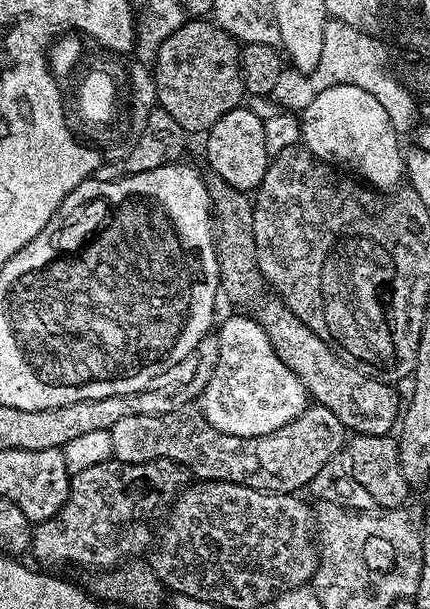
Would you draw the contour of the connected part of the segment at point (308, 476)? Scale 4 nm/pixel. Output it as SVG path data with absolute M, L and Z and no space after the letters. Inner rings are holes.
M309 406L302 416L297 420L291 421L289 425L283 426L282 429L275 430L274 433L269 433L263 437L232 437L231 434L220 433L219 430L211 426L207 418L200 410L190 410L189 408L180 408L175 410L171 414L163 414L162 416L136 416L135 418L123 418L120 422L115 422L115 426L109 429L111 434L111 442L109 447L111 449L111 456L114 460L122 460L128 464L142 464L143 462L151 462L152 460L170 460L176 464L181 464L185 468L189 469L190 473L198 481L217 481L221 480L224 483L239 483L243 486L254 487L255 490L275 493L296 493L304 486L312 485L313 479L319 474L319 470L323 470L323 466L332 456L337 455L342 451L347 444L347 430L343 426L343 422L339 422L339 418L335 418L335 414L331 414L331 410L320 406Z

